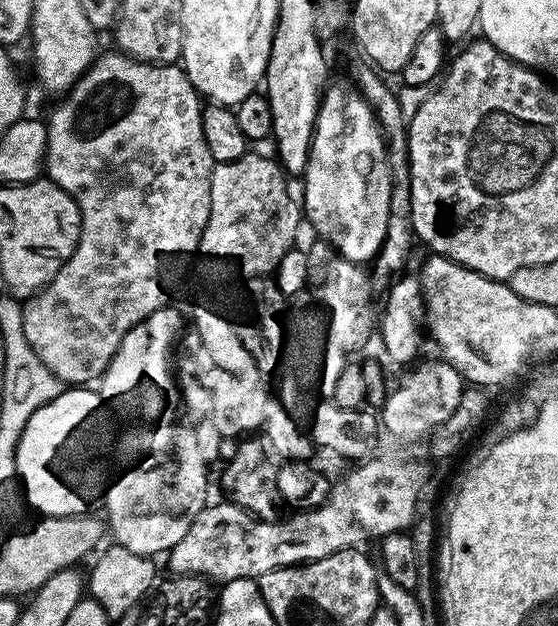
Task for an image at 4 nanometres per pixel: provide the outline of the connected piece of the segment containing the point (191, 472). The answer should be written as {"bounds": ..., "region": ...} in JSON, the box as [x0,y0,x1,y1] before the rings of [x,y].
{"bounds":[104,421,209,557],"region":[[[162,421],[151,425],[138,425],[142,427],[134,427],[123,433],[119,443],[116,457],[118,459],[118,465],[120,471],[111,483],[107,493],[105,490],[104,499],[106,495],[106,523],[110,532],[114,537],[113,542],[124,549],[131,550],[132,553],[140,553],[141,556],[156,557],[157,554],[162,552],[169,552],[173,548],[177,541],[180,541],[184,537],[184,534],[188,533],[188,528],[192,525],[192,521],[200,514],[205,506],[207,506],[208,497],[208,470],[209,466],[206,459],[201,456],[200,445],[197,444],[196,435],[191,426],[174,425],[170,423],[172,421]]]}

